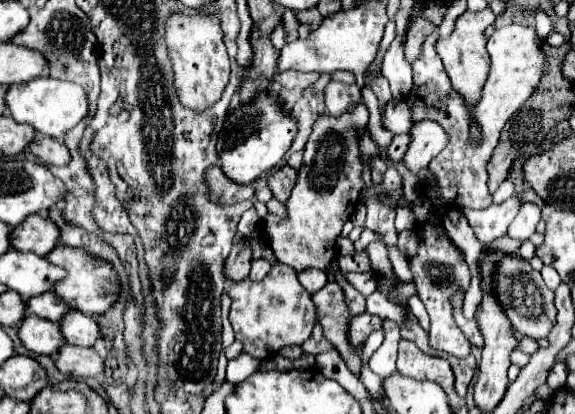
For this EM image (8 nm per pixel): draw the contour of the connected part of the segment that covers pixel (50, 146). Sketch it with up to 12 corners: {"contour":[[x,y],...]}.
{"contour":[[36,134],[30,150],[46,164],[66,166],[70,150]]}

